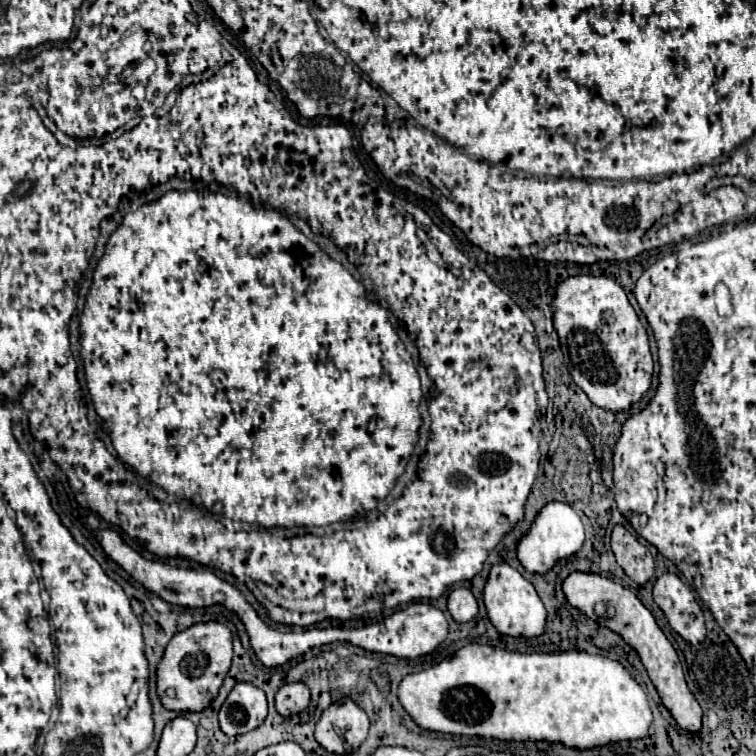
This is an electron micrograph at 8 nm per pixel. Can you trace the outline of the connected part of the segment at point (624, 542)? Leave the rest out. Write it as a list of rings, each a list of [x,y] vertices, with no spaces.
[[[622,525],[612,529],[612,551],[616,563],[634,583],[644,583],[654,575],[654,559],[650,551]]]

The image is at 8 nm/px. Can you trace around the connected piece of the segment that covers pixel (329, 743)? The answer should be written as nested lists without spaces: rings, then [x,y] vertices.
[[[350,697],[334,701],[316,721],[316,741],[330,753],[352,753],[368,737],[368,715]]]

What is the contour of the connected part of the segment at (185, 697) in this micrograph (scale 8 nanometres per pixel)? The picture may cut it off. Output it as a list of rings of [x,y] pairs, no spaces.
[[[218,621],[196,623],[176,633],[170,639],[156,671],[162,705],[172,711],[204,711],[212,699],[216,699],[218,689],[232,667],[232,657],[232,631]]]

